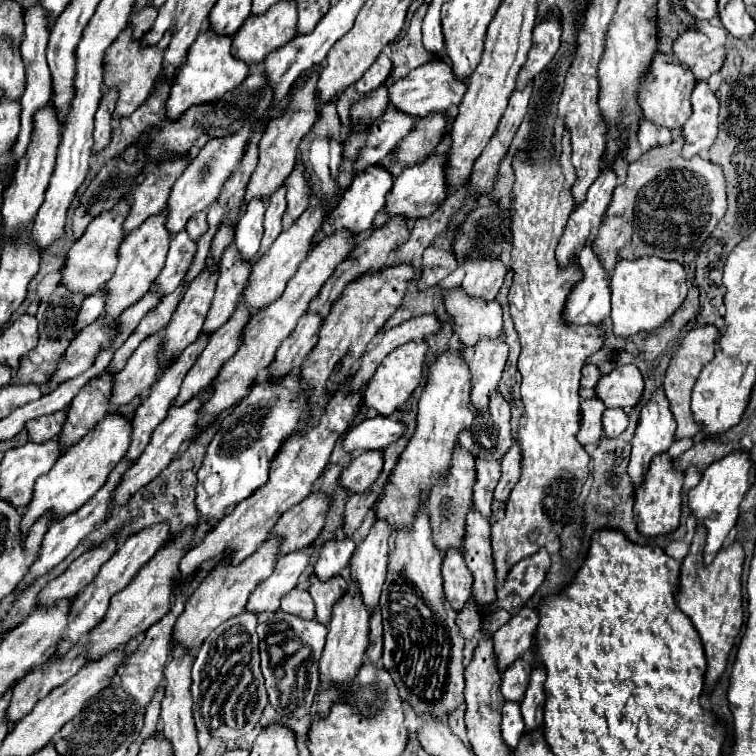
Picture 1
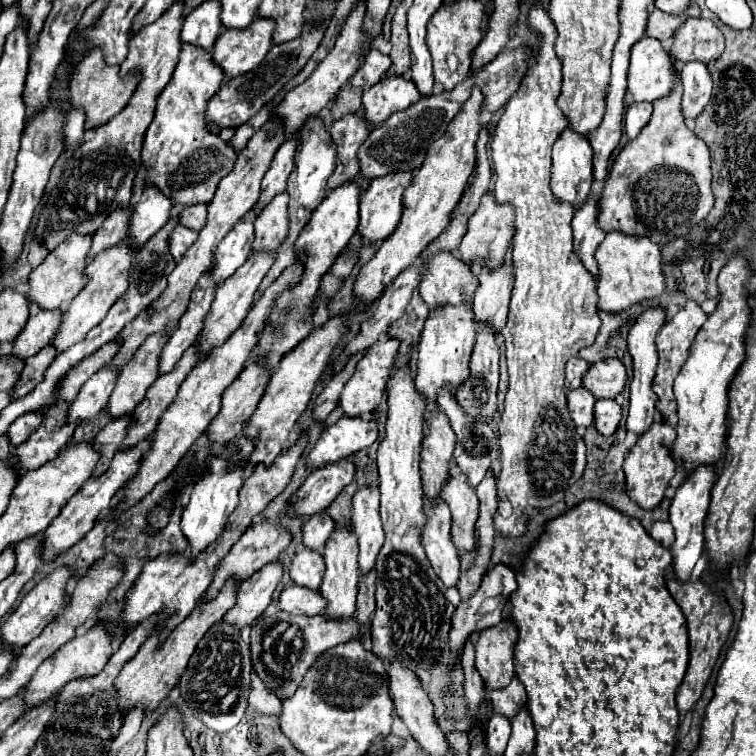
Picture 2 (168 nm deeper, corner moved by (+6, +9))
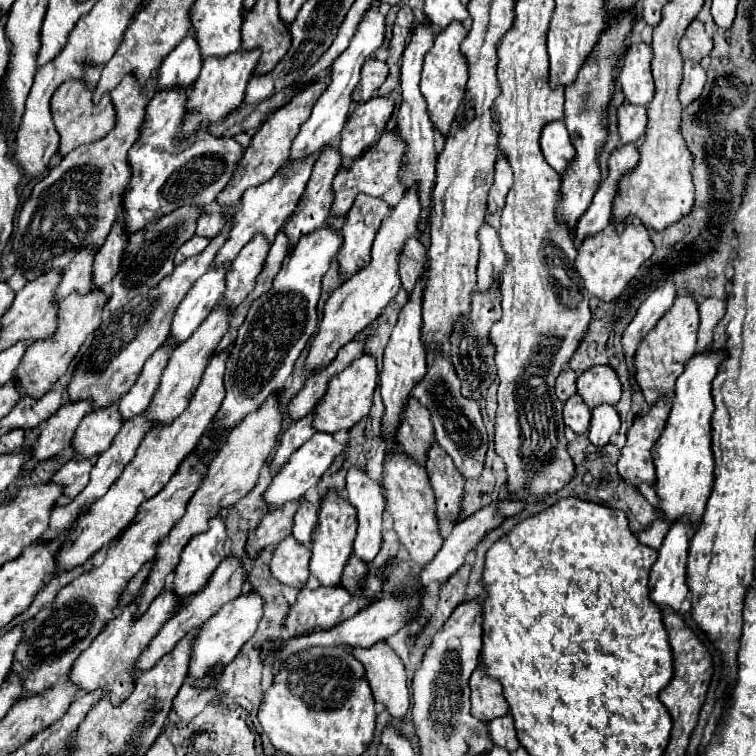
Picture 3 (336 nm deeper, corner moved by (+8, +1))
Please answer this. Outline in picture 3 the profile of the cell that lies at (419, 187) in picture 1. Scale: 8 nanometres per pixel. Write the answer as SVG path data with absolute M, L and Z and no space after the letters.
M360 194L342 226L342 246L338 264L342 276L352 276L370 262L370 248L384 216L390 212L382 198Z

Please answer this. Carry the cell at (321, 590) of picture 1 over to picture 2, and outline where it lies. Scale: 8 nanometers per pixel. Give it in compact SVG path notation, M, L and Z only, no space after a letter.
M300 548L296 550L296 556L290 566L290 578L298 586L306 586L310 590L318 590L322 582L322 574L326 570L326 564L322 564L322 554L316 550Z

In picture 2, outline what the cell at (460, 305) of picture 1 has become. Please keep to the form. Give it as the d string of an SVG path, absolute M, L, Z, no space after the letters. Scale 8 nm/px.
M442 252L426 262L426 274L418 290L430 310L458 306L462 302L470 306L478 290L478 278L462 260Z

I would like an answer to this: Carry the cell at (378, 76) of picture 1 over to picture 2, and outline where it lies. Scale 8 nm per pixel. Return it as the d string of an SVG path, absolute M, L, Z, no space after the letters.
M370 50L366 54L366 62L362 64L358 72L352 77L351 85L354 87L369 88L374 86L376 82L380 82L386 74L386 70L390 68L390 56L378 52L378 50Z

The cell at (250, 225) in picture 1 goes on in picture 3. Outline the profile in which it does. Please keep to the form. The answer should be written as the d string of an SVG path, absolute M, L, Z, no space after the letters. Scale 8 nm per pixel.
M212 268L208 270L208 274L196 280L192 290L184 296L184 300L176 308L166 344L170 346L182 344L208 318L208 314L214 310L216 302L224 294L226 272L228 272L226 268Z

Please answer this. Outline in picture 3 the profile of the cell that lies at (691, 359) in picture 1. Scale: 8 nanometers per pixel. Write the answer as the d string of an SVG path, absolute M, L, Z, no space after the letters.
M680 294L674 300L672 308L664 314L664 318L660 318L660 322L656 322L656 326L642 338L636 350L636 380L648 406L652 406L660 396L668 394L668 388L672 390L686 362L694 356L698 324L700 320L696 310L696 300L688 294Z

